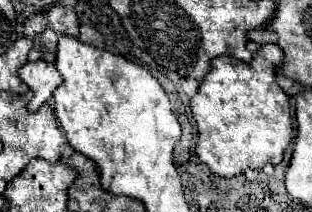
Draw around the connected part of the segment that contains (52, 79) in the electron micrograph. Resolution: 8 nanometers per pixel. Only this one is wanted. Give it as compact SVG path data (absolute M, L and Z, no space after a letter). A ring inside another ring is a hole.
M28 61L18 71L22 83L26 83L32 91L32 99L28 103L28 111L38 111L54 93L54 89L62 83L58 69L46 61Z

